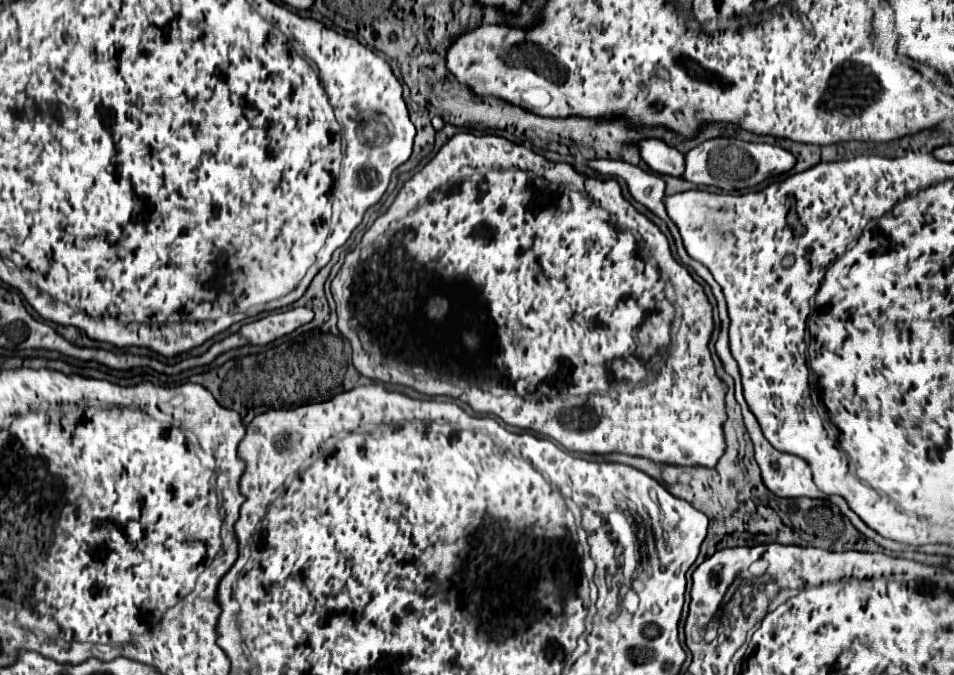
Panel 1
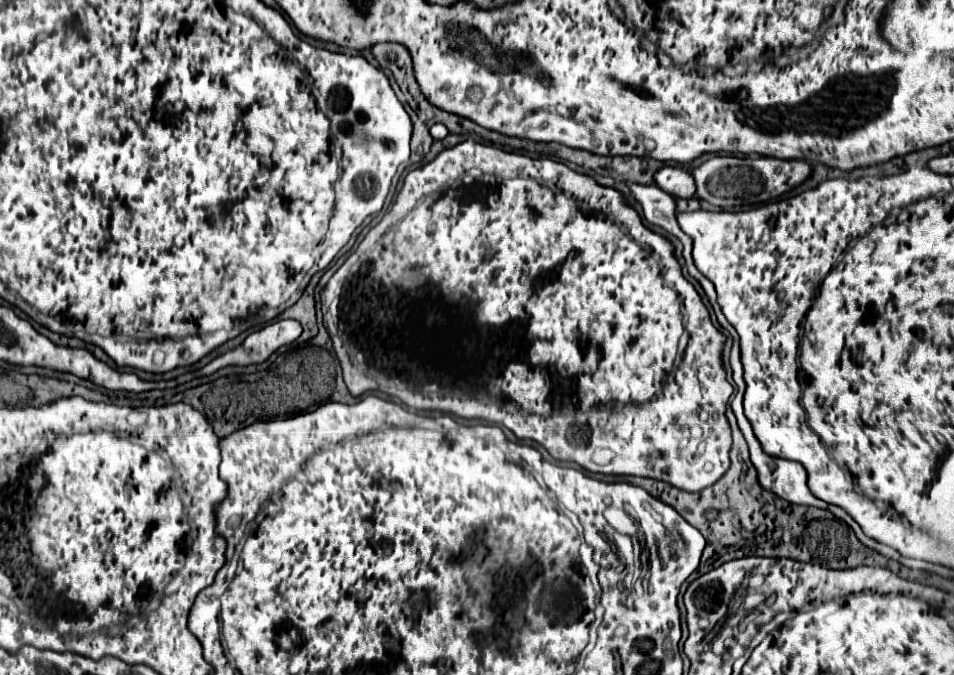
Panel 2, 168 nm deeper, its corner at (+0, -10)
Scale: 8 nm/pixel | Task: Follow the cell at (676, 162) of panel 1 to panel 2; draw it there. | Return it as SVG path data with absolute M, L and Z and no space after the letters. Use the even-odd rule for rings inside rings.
M664 167L654 175L654 179L656 179L656 185L662 191L670 193L672 197L692 199L696 193L696 185L694 185L692 175L680 167Z

